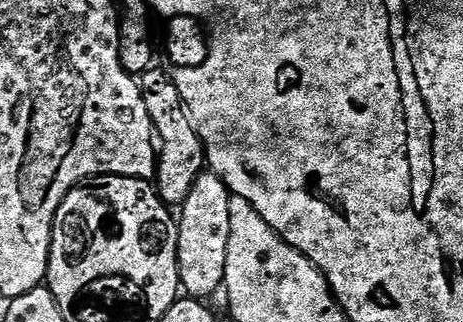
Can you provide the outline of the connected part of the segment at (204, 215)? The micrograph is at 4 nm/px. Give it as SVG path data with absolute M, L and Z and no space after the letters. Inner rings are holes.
M204 172L184 200L177 214L179 239L179 285L184 295L196 300L207 300L210 294L224 289L225 256L229 248L229 216L233 212L231 189L216 174Z

